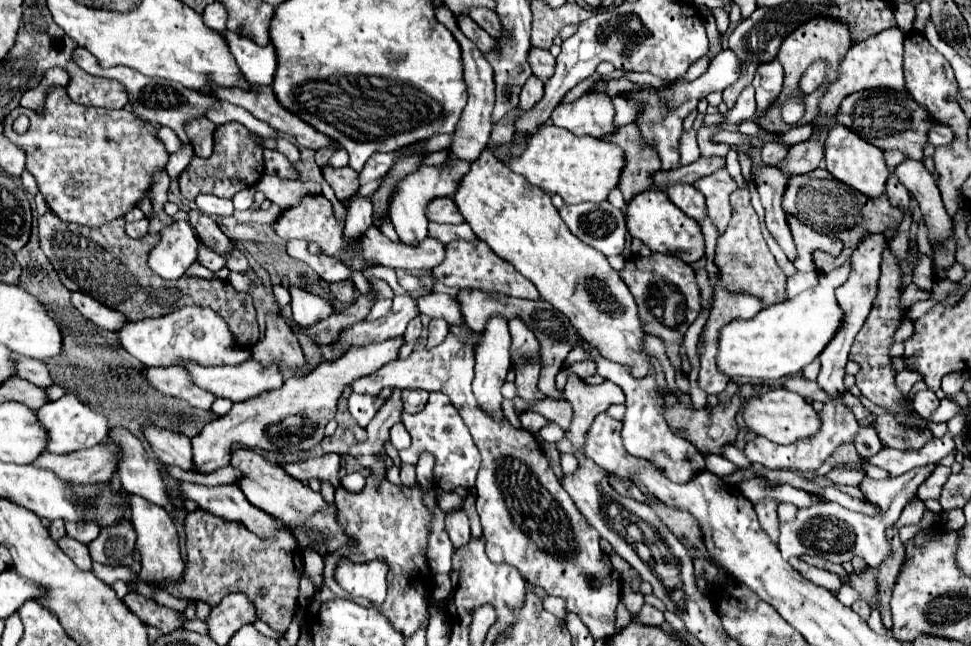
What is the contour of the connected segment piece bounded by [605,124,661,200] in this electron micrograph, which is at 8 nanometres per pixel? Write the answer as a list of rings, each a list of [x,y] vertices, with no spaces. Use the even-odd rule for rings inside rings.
[[[627,124],[613,132],[613,136],[605,136],[605,142],[617,144],[625,156],[625,168],[621,172],[619,190],[625,200],[631,200],[637,192],[651,190],[651,174],[661,170],[661,162],[657,154],[641,140],[641,134],[635,124]]]

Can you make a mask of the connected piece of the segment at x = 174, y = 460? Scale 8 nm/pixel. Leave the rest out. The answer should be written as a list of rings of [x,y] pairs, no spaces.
[[[151,422],[143,424],[143,436],[149,442],[151,452],[161,464],[173,464],[185,470],[193,470],[191,440],[187,436],[159,428]]]

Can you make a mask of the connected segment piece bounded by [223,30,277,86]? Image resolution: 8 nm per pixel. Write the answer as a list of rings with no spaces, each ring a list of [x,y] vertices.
[[[225,30],[223,32],[225,42],[229,46],[229,52],[237,60],[237,66],[245,80],[249,84],[265,84],[269,86],[273,82],[273,74],[277,68],[275,60],[275,48],[269,46],[257,46],[245,36],[239,36],[237,32]]]

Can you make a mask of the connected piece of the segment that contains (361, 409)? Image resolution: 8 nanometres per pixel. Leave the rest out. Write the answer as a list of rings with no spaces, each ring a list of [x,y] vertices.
[[[353,392],[347,402],[349,402],[349,412],[353,414],[355,420],[359,420],[359,422],[369,422],[369,420],[377,414],[377,410],[381,408],[383,398],[379,400],[377,396],[355,394],[355,392]]]

